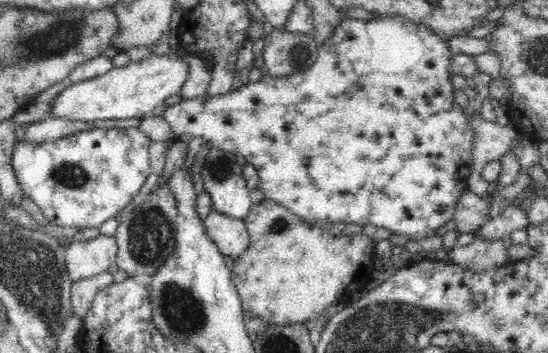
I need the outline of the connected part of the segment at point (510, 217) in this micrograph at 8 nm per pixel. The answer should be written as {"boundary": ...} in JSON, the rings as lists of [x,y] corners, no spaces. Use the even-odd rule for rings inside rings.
{"boundary":[[[512,204],[506,208],[499,215],[492,217],[483,224],[479,231],[474,234],[476,238],[486,239],[488,241],[502,241],[506,238],[511,238],[511,234],[515,230],[526,229],[528,226],[528,217],[524,209],[520,206]]]}

